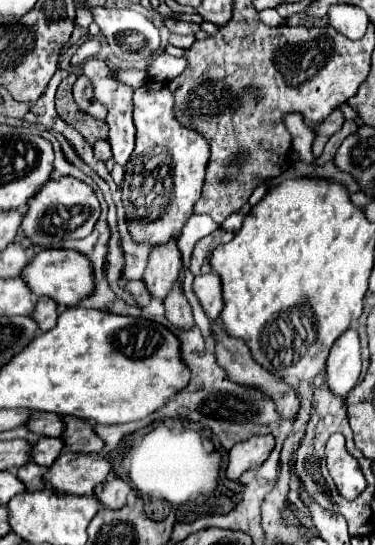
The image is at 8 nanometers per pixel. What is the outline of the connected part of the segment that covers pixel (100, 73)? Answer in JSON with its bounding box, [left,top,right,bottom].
[83,57,135,165]

